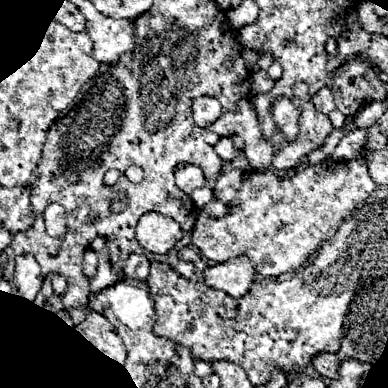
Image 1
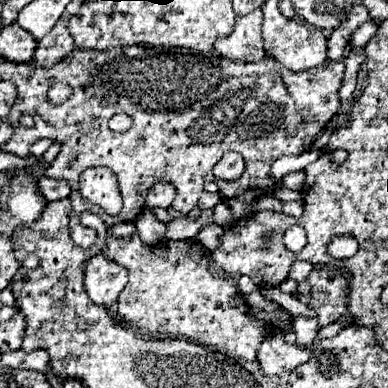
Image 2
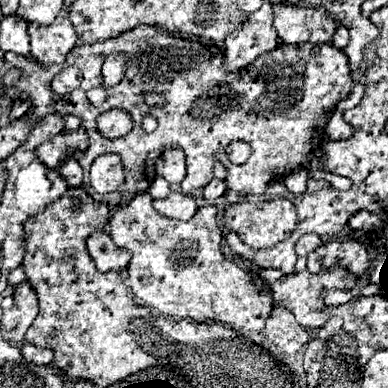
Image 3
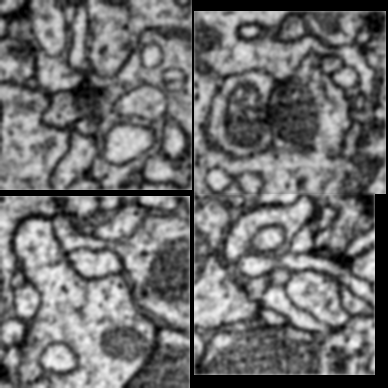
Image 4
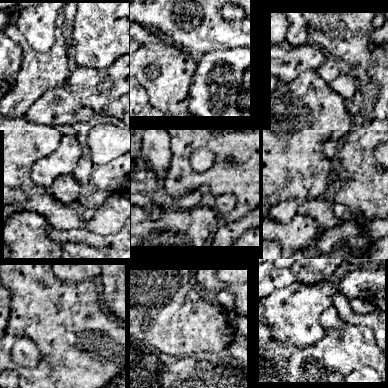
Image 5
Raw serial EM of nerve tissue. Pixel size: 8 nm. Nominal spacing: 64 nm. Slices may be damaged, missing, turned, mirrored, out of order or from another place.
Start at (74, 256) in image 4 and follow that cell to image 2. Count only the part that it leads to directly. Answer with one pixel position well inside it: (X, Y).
(106, 279)

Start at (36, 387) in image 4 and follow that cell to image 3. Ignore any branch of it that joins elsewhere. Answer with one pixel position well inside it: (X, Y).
(36, 355)

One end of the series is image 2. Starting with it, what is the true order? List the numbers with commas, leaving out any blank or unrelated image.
2, 1, 3, 5, 4

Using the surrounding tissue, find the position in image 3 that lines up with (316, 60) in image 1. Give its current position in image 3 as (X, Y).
(338, 216)

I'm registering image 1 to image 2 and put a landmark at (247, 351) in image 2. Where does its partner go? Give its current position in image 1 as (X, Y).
(371, 187)

